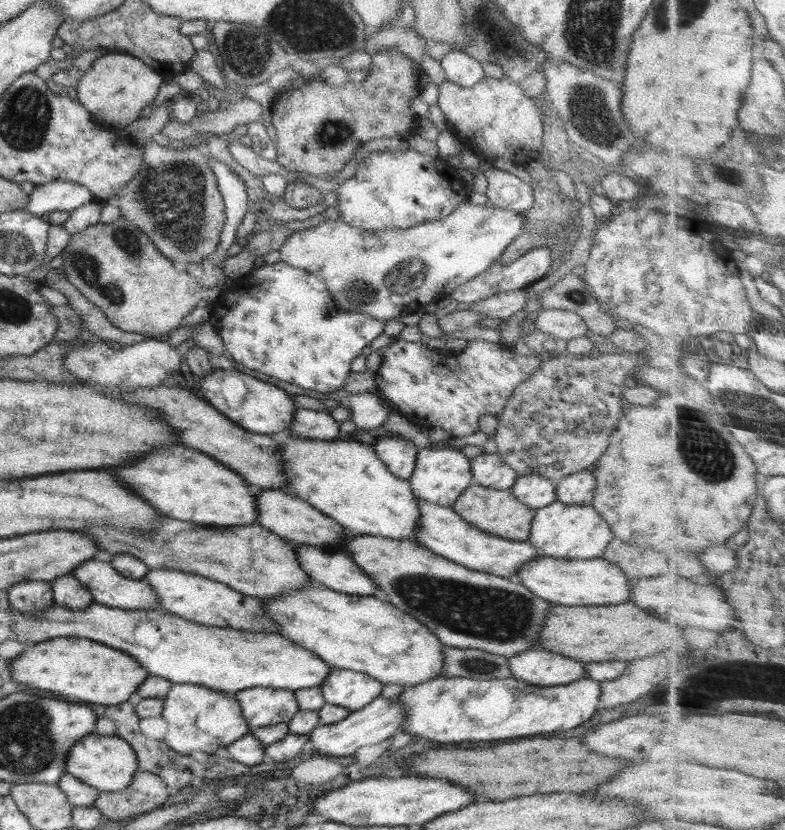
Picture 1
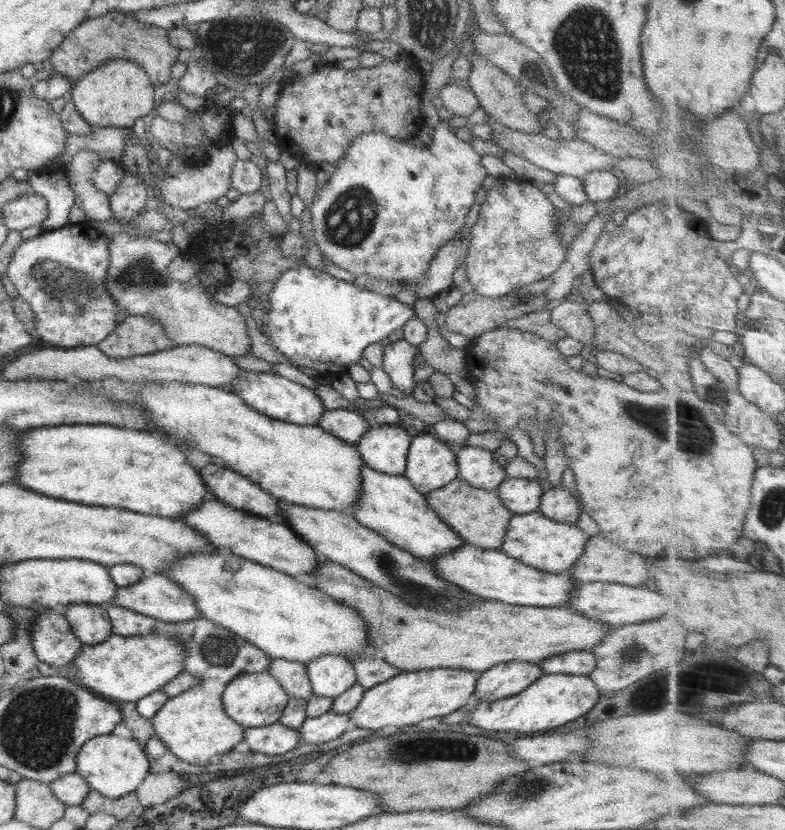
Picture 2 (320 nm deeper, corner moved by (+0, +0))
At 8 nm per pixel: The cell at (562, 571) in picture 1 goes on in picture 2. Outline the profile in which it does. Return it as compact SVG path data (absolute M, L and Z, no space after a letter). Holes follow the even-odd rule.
M472 544L462 545L452 552L447 552L430 561L433 561L433 568L441 578L453 582L466 592L475 594L486 601L500 601L506 604L517 604L518 606L558 607L564 605L571 592L577 589L577 580L569 575L562 577L558 573L538 570L519 560L514 560L511 556L498 549L474 547Z

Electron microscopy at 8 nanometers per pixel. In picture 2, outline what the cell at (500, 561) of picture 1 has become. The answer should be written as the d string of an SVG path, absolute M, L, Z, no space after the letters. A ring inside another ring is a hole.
M366 465L361 466L359 474L362 479L361 491L350 514L362 526L377 532L394 546L428 560L466 545L460 535L438 517L425 495L418 492L404 475L389 475Z

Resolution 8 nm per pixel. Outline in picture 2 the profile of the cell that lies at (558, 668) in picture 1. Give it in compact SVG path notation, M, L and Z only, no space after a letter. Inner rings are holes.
M502 662L478 675L472 699L498 700L514 696L544 675L538 663Z

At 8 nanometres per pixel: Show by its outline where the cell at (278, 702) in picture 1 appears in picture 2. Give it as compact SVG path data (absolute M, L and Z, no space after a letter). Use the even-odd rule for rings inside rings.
M266 671L236 676L225 686L221 697L224 713L244 728L266 727L278 723L289 701L282 686Z

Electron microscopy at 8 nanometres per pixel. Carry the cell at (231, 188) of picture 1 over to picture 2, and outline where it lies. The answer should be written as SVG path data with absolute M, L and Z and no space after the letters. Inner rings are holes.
M238 158L234 163L230 180L231 188L235 188L241 194L264 191L263 165L254 158L248 160Z

